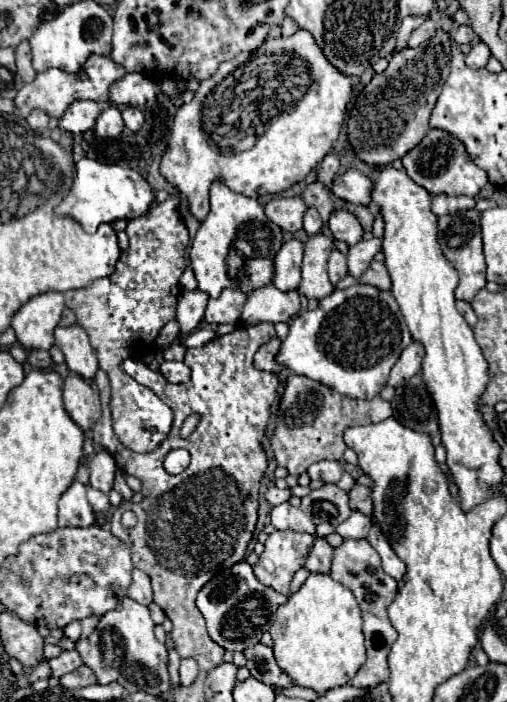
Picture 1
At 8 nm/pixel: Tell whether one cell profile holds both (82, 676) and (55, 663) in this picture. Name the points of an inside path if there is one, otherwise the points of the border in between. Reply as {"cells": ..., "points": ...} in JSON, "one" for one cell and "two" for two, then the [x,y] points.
{"cells":"two","points":[[60,679],[62,676],[64,676],[64,674],[69,674],[70,672],[76,670],[76,668],[79,668],[83,665]]}

